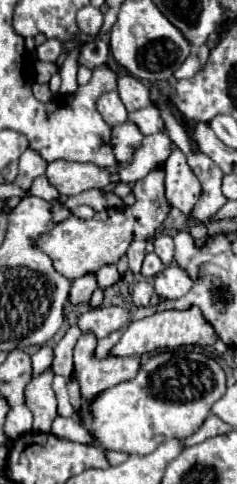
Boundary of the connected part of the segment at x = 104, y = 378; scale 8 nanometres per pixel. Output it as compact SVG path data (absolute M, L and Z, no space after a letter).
M82 334L74 348L74 372L78 374L78 384L82 390L82 398L92 402L100 392L132 380L140 368L140 358L94 358L96 338L90 334Z

